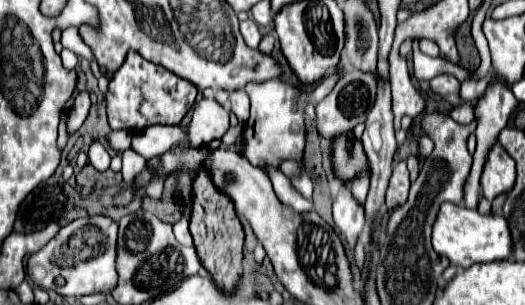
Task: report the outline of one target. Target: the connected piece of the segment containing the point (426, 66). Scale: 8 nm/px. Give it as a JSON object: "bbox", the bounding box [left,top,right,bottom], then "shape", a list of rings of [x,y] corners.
{"bbox":[413,40,473,82],"shape":[[[417,40],[413,42],[413,62],[415,62],[415,78],[417,80],[431,80],[439,74],[453,74],[459,82],[463,82],[471,78],[473,71],[465,70],[461,68],[459,64],[451,64],[449,60],[445,58],[431,58],[431,56],[425,56],[421,50],[419,50],[419,44]]]}

